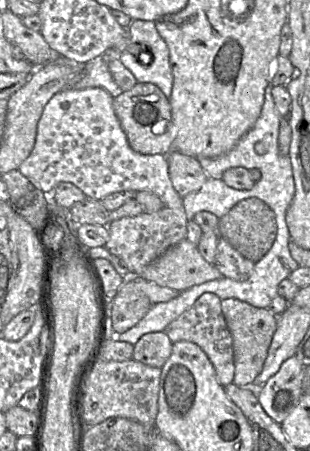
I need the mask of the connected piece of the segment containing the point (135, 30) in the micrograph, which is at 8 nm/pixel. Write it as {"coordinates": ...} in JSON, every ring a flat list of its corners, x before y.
{"coordinates":[[133,19,127,27,130,43,143,47,141,62,129,51,129,46,118,54,118,59,130,70,138,83,152,83,170,98,173,87,173,74,170,65,169,49,159,35,154,21]]}

